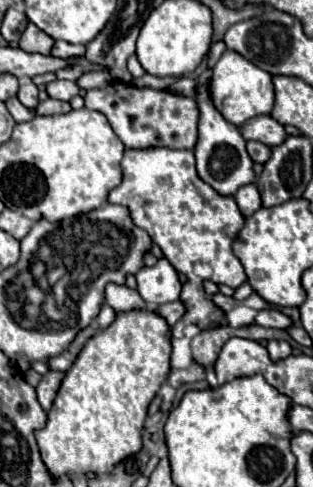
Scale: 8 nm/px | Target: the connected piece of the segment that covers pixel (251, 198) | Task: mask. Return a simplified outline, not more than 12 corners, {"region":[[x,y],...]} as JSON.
{"region":[[255,184],[241,186],[235,194],[245,218],[261,208]]}

